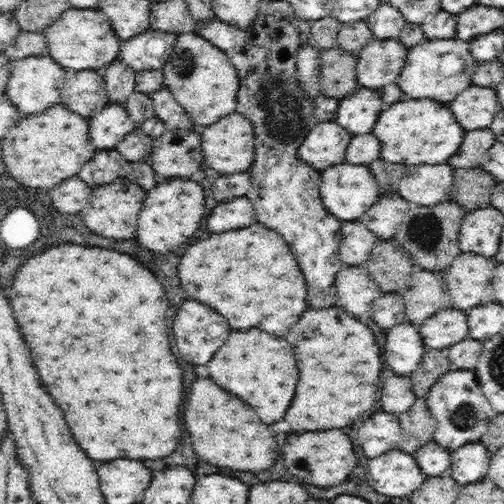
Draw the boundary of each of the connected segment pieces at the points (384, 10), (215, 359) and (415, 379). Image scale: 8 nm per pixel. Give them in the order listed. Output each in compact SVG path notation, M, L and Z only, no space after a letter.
M382 3L365 21L376 40L398 39L407 25L400 11L388 3Z
M260 328L248 332L232 332L226 344L206 364L210 378L230 394L248 402L266 424L274 424L288 410L298 382L298 368L292 346L284 338L276 338Z
M426 349L423 353L420 364L412 371L412 386L417 397L425 397L432 384L434 384L440 376L452 370L451 362L446 352L447 349Z

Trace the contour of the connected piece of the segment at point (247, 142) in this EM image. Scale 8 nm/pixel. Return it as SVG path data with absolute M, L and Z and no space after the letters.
M230 112L218 121L212 122L199 130L201 135L201 149L205 162L219 173L234 173L249 170L255 159L256 133L252 121L244 114Z

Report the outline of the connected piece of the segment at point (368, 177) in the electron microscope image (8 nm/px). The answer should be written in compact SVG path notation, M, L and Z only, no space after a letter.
M344 162L319 173L321 178L319 196L328 212L338 220L343 222L361 220L363 214L368 212L368 209L372 208L380 198L377 178L365 164L355 165Z

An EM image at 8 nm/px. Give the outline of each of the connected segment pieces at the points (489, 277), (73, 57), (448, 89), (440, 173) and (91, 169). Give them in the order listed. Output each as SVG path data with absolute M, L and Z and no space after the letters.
M461 252L452 264L444 269L444 280L451 294L451 307L465 313L473 308L490 303L493 298L493 280L499 264L493 257L477 255L475 252Z
M72 9L64 11L60 18L43 32L49 56L66 70L91 71L110 66L117 60L122 43L113 31L108 17L99 9Z
M454 36L452 39L429 39L410 47L399 74L398 86L408 98L432 98L436 102L452 102L470 84L478 69L478 62L472 57L469 43Z
M421 164L420 166L404 166L406 176L400 180L400 194L409 204L433 206L447 200L453 184L453 168L448 164Z
M116 148L97 151L78 172L80 180L84 180L89 187L95 188L110 184L119 177L119 170L124 165L120 153Z

